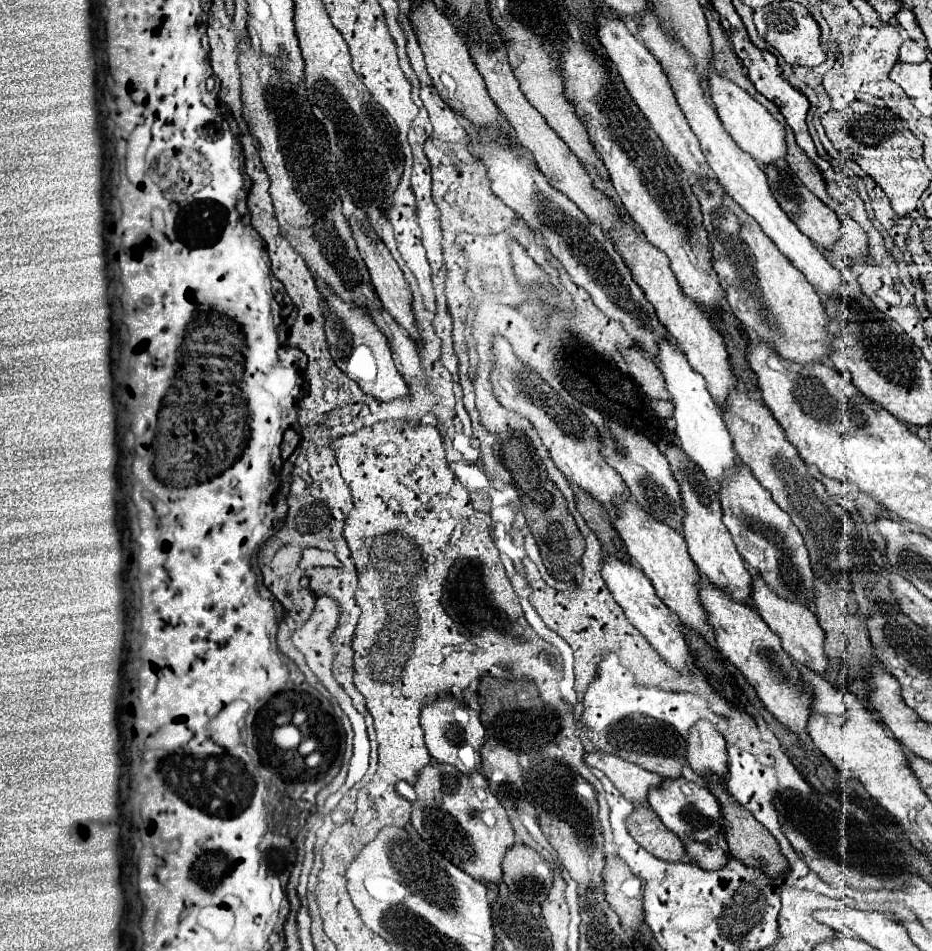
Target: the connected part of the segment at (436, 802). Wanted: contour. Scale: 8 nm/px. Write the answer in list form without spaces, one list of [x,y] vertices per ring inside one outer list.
[[[437,763],[427,765],[423,773],[419,773],[413,789],[417,797],[411,801],[411,825],[423,841],[473,879],[483,883],[501,883],[501,863],[505,853],[515,845],[515,835],[505,809],[489,791],[485,777],[481,773],[465,775],[451,765]]]

